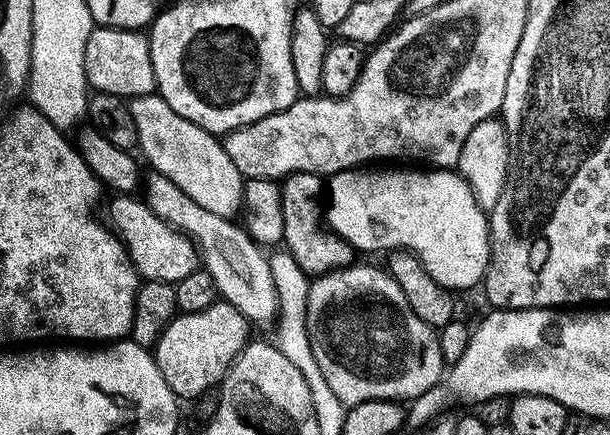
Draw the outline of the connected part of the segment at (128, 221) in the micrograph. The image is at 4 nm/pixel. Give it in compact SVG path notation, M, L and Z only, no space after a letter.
M115 194L110 197L111 205L107 208L106 223L112 232L123 242L131 265L143 280L156 280L166 284L176 284L181 278L193 274L200 267L201 261L194 240L183 232L176 232L142 199L134 200L131 194Z

